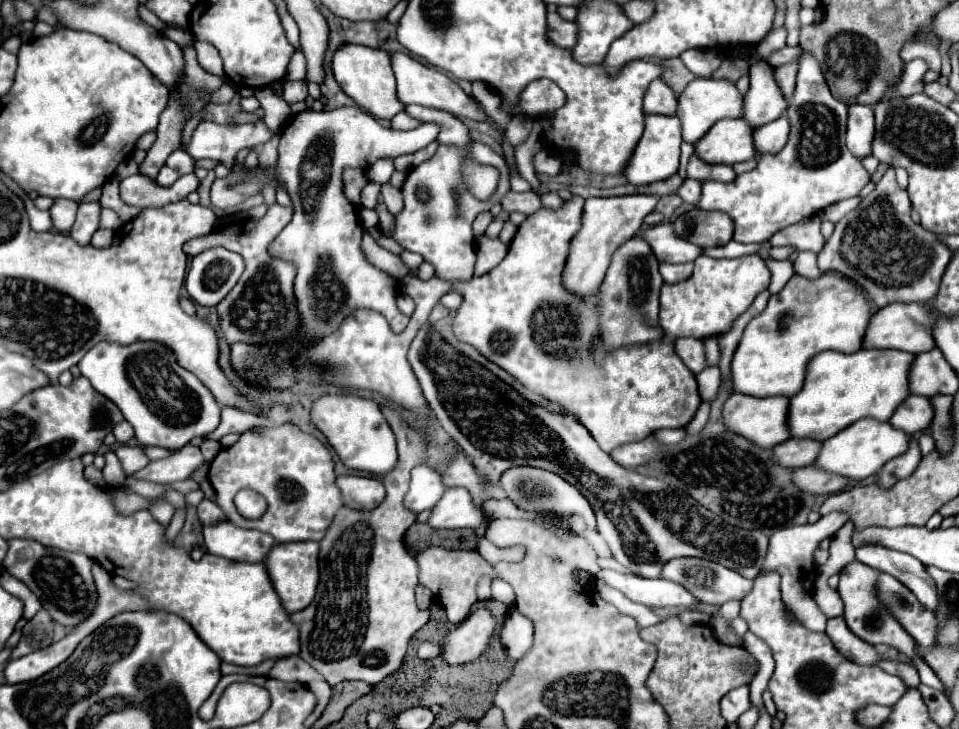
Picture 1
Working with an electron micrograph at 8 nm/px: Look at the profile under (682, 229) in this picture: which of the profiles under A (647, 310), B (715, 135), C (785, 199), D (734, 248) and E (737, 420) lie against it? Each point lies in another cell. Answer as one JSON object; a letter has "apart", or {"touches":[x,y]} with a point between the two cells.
{"A":"apart","B":"apart","C":{"touches":[723,212]},"D":{"touches":[718,246]},"E":"apart"}

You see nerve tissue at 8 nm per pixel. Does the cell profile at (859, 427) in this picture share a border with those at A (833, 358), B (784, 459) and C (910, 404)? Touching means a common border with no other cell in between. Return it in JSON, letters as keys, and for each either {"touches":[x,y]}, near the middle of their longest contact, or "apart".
{"A":{"touches":[854,422]},"B":{"touches":[819,452]},"C":{"touches":[900,428]}}

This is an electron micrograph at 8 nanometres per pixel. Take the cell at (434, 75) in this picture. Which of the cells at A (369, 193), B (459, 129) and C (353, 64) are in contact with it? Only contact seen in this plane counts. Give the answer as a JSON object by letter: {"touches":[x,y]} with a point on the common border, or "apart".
{"A":"apart","B":{"touches":[434,108]},"C":{"touches":[395,81]}}

